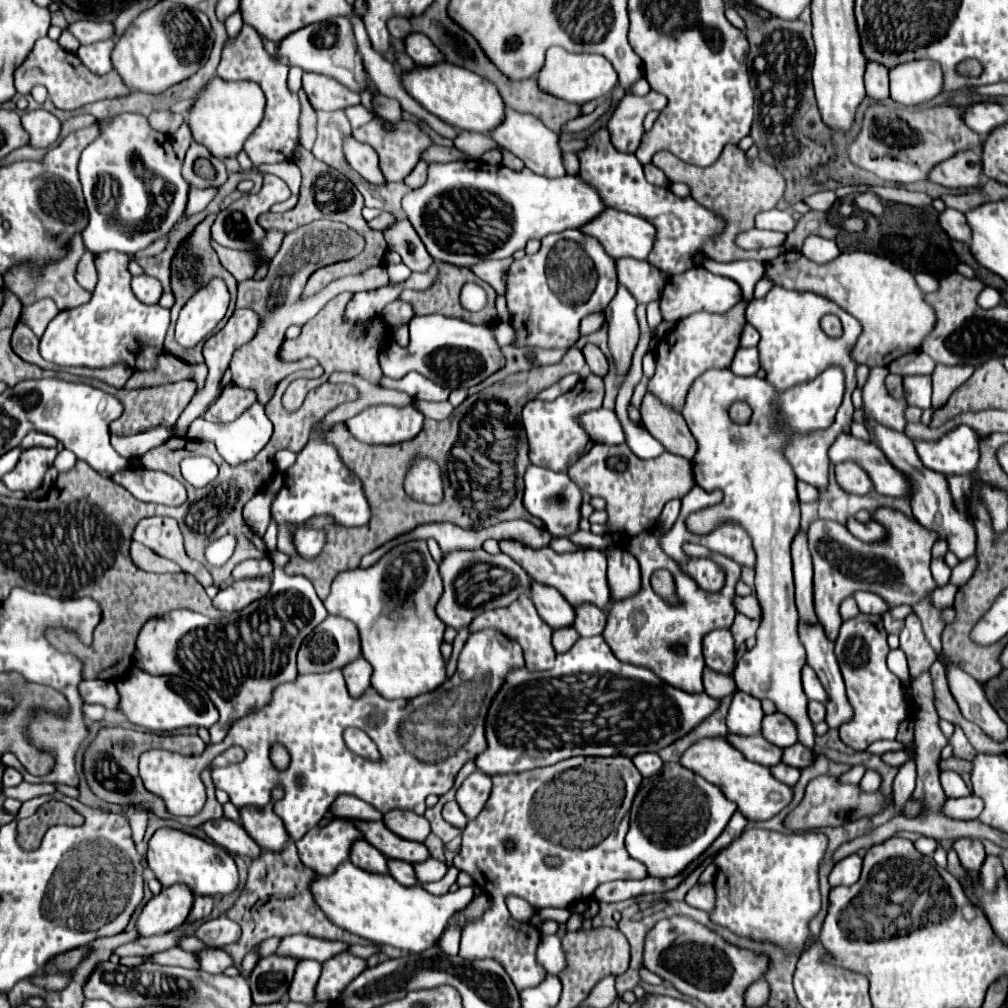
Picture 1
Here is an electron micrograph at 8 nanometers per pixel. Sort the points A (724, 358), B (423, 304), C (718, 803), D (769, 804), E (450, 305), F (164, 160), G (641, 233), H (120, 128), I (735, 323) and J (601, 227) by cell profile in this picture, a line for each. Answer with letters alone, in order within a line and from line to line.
A I
B E
C
D
F H
G J

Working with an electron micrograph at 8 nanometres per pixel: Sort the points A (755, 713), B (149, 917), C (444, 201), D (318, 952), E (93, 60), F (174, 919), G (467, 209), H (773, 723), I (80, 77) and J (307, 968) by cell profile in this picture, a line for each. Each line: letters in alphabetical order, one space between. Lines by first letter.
A
B F
C G
D
E
H
I
J

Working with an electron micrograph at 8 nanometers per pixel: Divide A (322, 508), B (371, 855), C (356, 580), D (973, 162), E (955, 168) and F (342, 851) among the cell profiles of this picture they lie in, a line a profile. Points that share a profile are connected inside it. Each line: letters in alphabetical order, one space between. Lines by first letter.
A
B
C
D E
F

